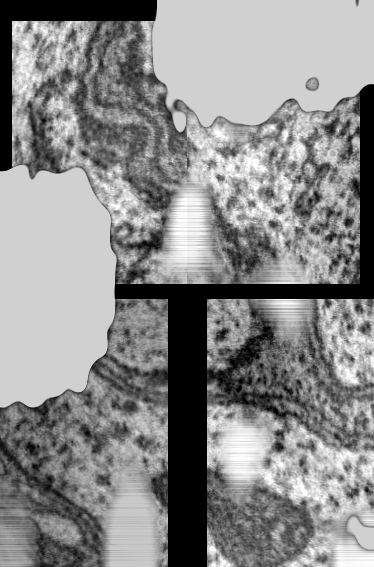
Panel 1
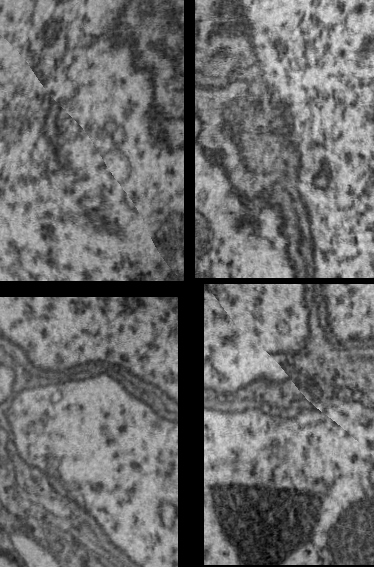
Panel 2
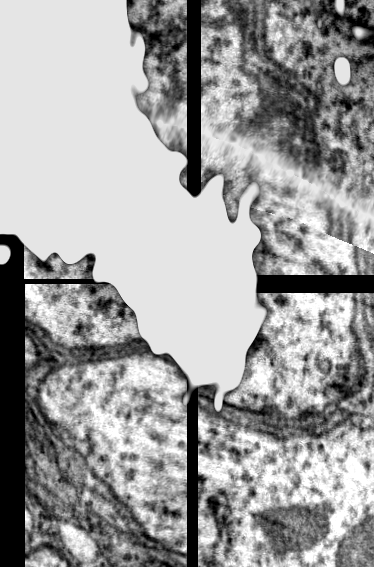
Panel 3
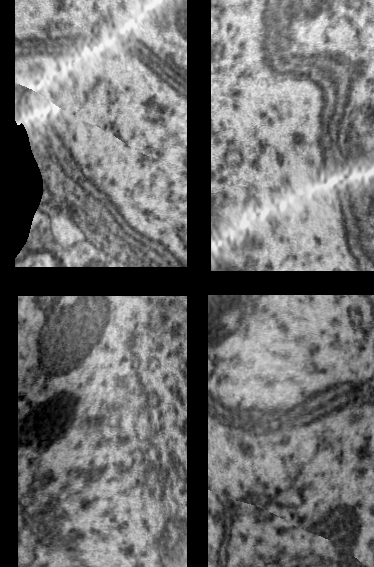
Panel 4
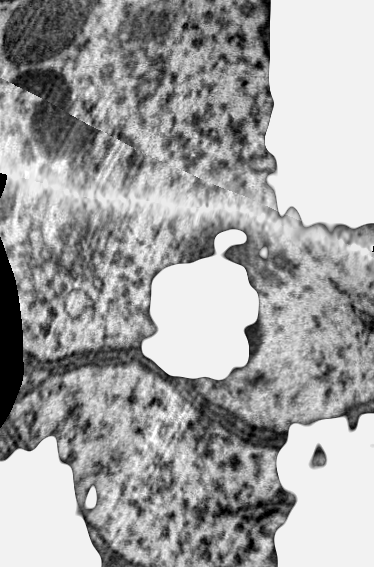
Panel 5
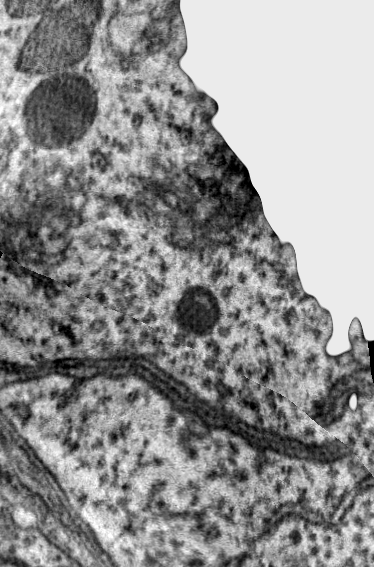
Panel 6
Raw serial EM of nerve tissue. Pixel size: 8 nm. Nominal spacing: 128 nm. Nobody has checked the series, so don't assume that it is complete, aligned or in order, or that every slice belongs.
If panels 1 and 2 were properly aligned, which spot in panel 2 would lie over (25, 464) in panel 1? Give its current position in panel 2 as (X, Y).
(47, 478)

